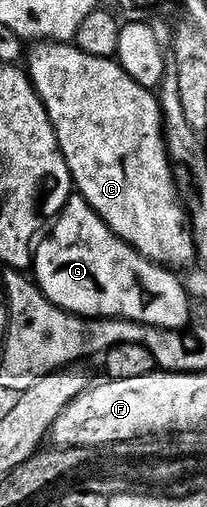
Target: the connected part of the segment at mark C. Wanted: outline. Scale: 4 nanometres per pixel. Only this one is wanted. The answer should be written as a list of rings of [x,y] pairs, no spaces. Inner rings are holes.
[[[71,42],[32,43],[26,53],[26,60],[26,74],[49,114],[49,122],[55,131],[57,146],[65,158],[67,168],[71,172],[71,183],[74,191],[83,196],[85,202],[89,202],[91,209],[106,222],[109,230],[113,230],[113,234],[117,234],[120,240],[134,246],[144,258],[152,260],[154,264],[162,264],[172,270],[180,270],[179,268],[183,267],[183,269],[186,269],[188,267],[188,265],[186,266],[187,248],[189,252],[189,217],[181,199],[181,193],[175,186],[175,173],[171,166],[171,160],[167,157],[167,141],[163,139],[163,115],[159,109],[158,95],[152,89],[143,88],[137,82],[133,82],[133,78],[129,78],[129,74],[125,74],[125,70],[119,65],[118,60],[110,56],[85,54]]]

